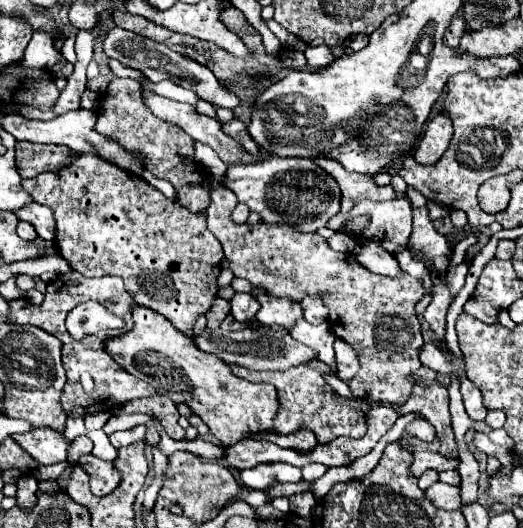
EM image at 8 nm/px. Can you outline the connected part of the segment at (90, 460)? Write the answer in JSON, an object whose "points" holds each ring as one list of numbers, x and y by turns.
{"points":[[90,453,82,455,78,459,78,465,84,467,84,471,88,471,90,489,96,497,104,497,120,485,120,471,116,471,112,461,102,461]]}

